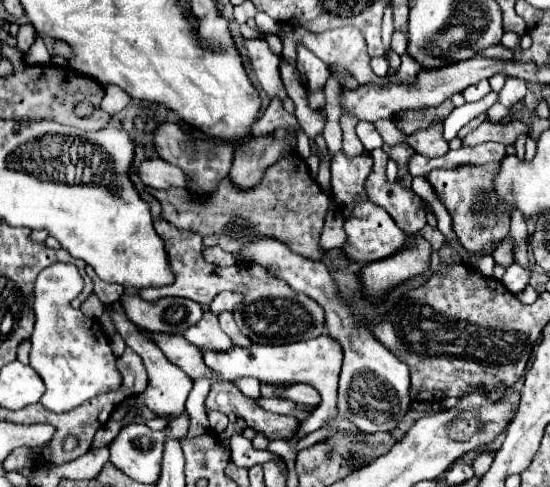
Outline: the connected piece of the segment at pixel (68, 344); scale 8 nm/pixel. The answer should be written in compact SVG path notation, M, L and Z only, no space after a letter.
M53 263L45 267L37 281L35 281L35 331L31 337L31 367L39 373L43 379L47 391L41 397L41 405L47 407L53 413L65 413L71 411L73 407L79 407L81 403L109 391L117 391L121 387L121 373L115 365L115 355L111 353L109 347L109 337L103 333L99 323L85 319L81 311L75 311L71 307L71 301L83 291L85 283L77 271L75 265L71 263Z

